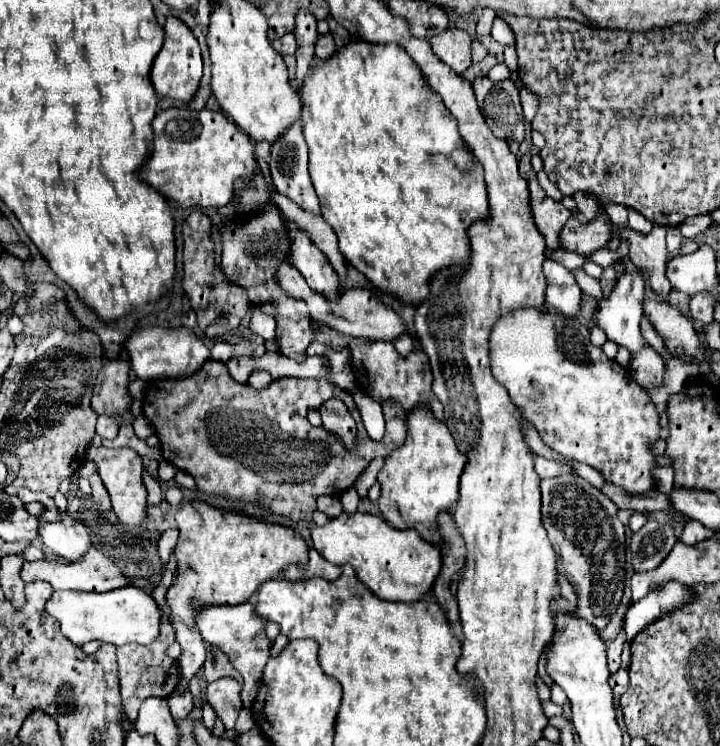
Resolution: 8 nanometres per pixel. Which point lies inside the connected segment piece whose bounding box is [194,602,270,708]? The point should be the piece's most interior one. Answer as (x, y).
(235, 630)

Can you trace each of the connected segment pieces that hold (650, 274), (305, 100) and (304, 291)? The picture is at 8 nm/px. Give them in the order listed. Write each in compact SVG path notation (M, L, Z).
M654 226L648 236L638 234L630 228L618 228L620 236L630 240L630 260L632 264L644 272L648 278L652 292L658 294L662 300L668 300L668 294L672 290L668 278L666 278L666 226Z
M352 34L352 42L338 48L338 52L334 52L328 60L318 64L318 68L310 70L310 74L302 80L300 100L302 100L302 132L310 150L312 184L322 202L322 216L336 232L344 258L358 272L362 272L376 288L390 292L404 302L420 304L424 298L428 298L428 284L440 268L450 264L462 264L462 262L466 264L470 260L470 242L466 230L474 220L488 216L488 202L486 202L488 196L486 196L482 166L478 166L476 158L466 150L454 118L450 118L450 112L446 110L446 106L442 106L438 94L434 94L428 88L428 84L422 80L420 68L412 62L406 50L402 50L402 46L372 44L362 40L358 34Z
M290 262L278 268L278 282L282 282L282 290L286 290L286 294L290 294L292 298L302 298L308 304L314 324L332 326L346 336L366 336L370 340L388 340L388 342L406 332L402 318L390 306L386 306L376 292L364 288L346 288L334 302L330 302L328 298L322 298L322 294L310 290L302 274L294 266L290 266Z

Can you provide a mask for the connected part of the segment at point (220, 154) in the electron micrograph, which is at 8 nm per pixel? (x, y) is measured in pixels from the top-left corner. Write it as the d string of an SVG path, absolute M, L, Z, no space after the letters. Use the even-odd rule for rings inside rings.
M168 108L154 118L152 130L154 148L150 160L140 170L140 178L142 182L158 188L158 192L164 194L168 200L174 200L180 208L226 206L234 198L234 180L250 180L250 176L256 172L254 146L250 138L232 122L228 122L222 112L214 112L208 108ZM194 116L196 124L190 122L190 118Z

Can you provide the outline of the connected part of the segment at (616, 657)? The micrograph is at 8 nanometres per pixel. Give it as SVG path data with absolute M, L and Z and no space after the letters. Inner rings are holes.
M621 629L616 639L611 641L607 646L608 668L611 674L616 673L621 665L621 654L623 646L626 643L626 635Z

